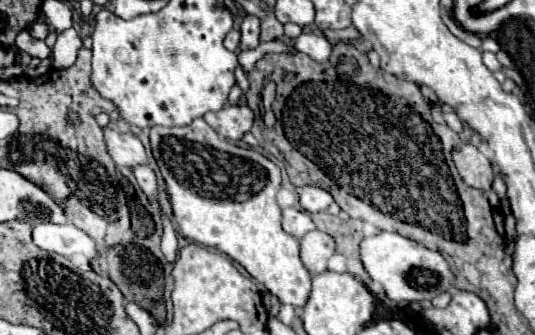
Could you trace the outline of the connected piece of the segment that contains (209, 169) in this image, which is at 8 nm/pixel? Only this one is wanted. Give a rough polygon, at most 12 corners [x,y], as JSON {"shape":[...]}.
{"shape":[[203,119],[153,127],[183,237],[281,303],[311,275],[281,229],[279,167]]}

